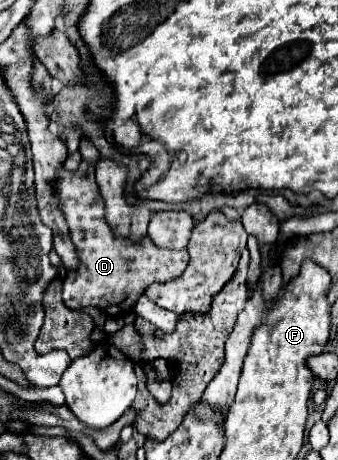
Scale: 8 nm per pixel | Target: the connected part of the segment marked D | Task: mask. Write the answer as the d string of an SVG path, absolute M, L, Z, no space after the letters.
M81 160L75 172L57 168L55 190L59 196L59 210L69 226L71 242L79 256L79 268L67 272L63 282L63 302L71 310L97 308L107 316L127 316L133 312L135 302L151 282L167 282L183 274L189 262L185 250L159 248L149 236L131 240L117 236L105 220L105 202L95 182L95 168L91 162Z

